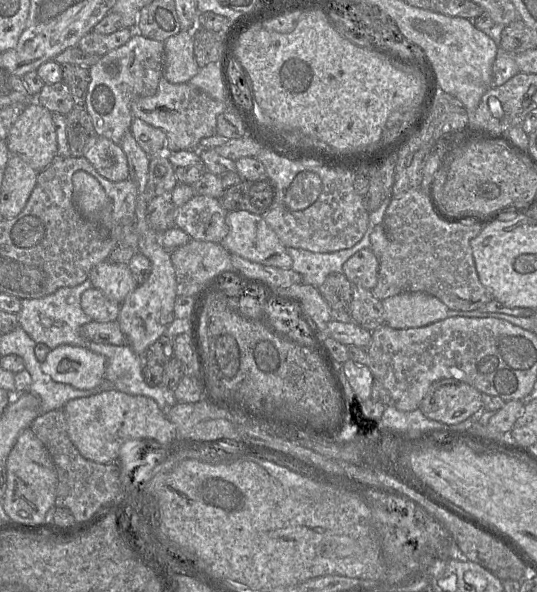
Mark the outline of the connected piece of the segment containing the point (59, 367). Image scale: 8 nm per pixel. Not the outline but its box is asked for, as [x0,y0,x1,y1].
[41,345,106,390]

